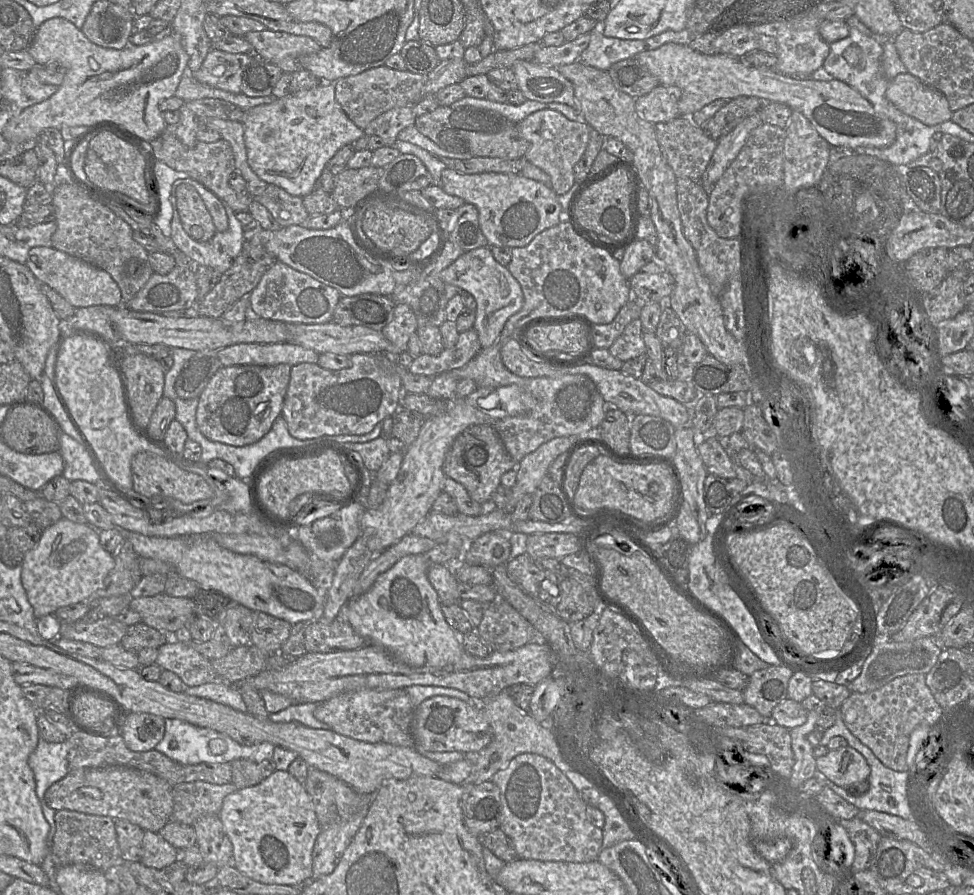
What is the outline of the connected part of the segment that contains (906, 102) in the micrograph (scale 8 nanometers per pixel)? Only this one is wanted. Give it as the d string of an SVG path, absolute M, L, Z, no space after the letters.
M908 72L898 74L889 82L886 98L900 111L928 126L950 120L953 114L940 91Z

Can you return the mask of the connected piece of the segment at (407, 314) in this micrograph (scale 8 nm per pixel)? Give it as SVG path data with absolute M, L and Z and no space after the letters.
M396 304L391 322L381 331L392 344L390 354L399 355L406 351L409 338L417 328L417 319L412 309L407 304Z

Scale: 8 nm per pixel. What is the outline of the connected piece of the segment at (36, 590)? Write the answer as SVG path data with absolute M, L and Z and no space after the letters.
M61 518L43 529L40 541L22 561L21 582L37 619L59 608L87 601L115 567L114 555L100 544L99 531L89 524Z

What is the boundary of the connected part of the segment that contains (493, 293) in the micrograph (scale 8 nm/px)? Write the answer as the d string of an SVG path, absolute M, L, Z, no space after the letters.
M489 246L464 252L441 272L440 277L445 284L452 284L474 297L477 308L473 328L477 331L482 349L493 345L508 318L523 305L524 297L519 282L507 267L494 259Z

